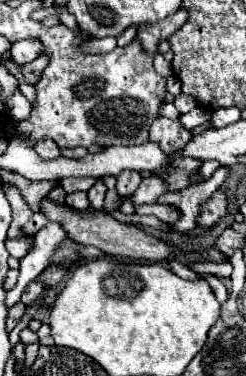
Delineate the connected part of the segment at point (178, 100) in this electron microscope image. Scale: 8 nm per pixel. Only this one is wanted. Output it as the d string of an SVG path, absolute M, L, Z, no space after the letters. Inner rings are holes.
M180 94L174 98L174 106L184 114L184 112L190 112L192 108L196 108L196 100L192 96L186 96L186 94Z

